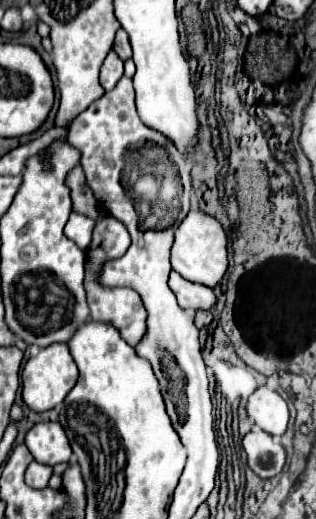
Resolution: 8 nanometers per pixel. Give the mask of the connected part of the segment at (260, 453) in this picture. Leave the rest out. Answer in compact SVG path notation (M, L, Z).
M250 431L244 435L242 445L248 455L248 465L258 477L270 479L282 471L286 463L286 449L280 439L274 439L266 431Z

